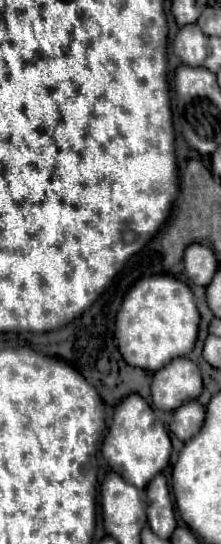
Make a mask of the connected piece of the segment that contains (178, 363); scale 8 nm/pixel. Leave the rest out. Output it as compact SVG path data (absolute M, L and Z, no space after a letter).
M175 358L165 368L155 372L151 384L153 404L159 410L173 412L189 400L195 400L203 390L201 370L189 358Z

